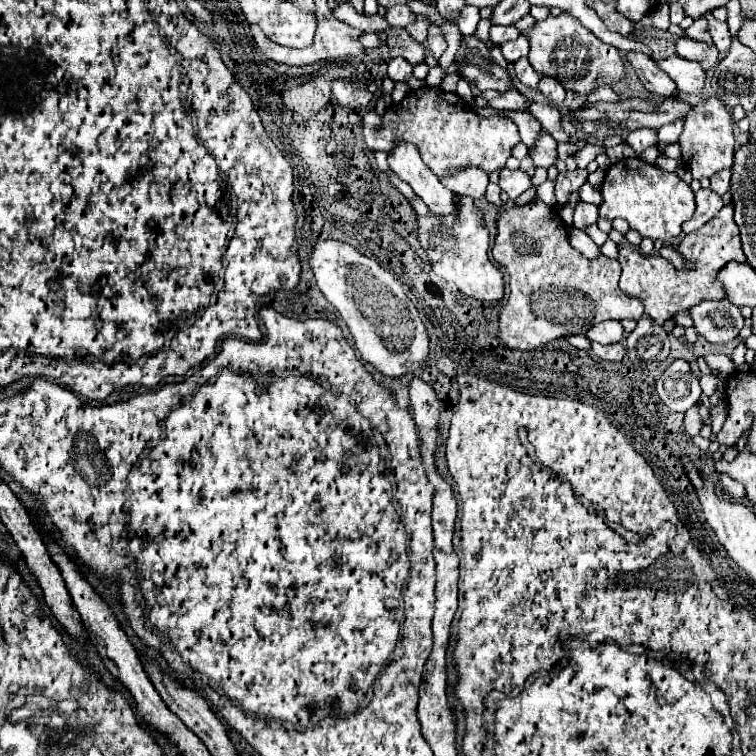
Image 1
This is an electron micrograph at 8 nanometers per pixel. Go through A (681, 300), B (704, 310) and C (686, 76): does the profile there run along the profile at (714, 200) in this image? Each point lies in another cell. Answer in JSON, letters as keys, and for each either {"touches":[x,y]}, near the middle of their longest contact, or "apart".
{"A":{"touches":[703,224]},"B":"apart","C":"apart"}

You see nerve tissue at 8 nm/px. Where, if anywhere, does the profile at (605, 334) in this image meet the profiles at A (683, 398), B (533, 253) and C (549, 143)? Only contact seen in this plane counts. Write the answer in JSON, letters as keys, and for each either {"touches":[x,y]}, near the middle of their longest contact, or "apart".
{"A":"apart","B":{"touches":[600,321]},"C":"apart"}

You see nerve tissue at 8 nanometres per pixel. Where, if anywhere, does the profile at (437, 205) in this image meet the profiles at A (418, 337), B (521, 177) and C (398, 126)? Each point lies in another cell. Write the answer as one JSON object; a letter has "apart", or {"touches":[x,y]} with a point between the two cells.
{"A":"apart","B":"apart","C":{"touches":[419,155]}}

